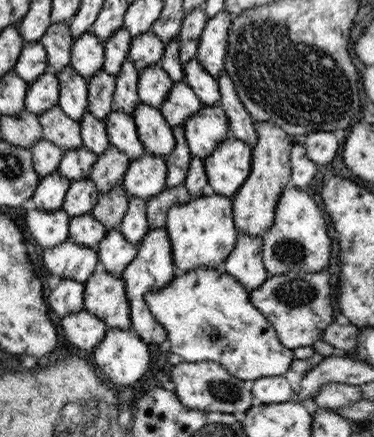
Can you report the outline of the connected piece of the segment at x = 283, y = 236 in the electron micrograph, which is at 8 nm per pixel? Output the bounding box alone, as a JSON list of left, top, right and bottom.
[260,186,332,276]

